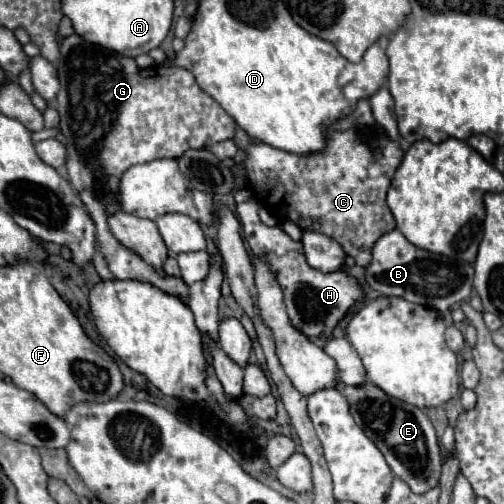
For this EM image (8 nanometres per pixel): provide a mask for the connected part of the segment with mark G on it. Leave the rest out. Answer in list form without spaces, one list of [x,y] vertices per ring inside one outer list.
[[[79,35],[65,37],[61,43],[61,61],[59,61],[59,81],[61,91],[57,95],[57,111],[61,115],[61,131],[67,137],[67,173],[69,181],[75,191],[81,195],[81,201],[89,209],[95,225],[97,225],[97,239],[101,243],[103,255],[109,261],[109,269],[117,279],[141,279],[151,281],[155,287],[163,289],[165,293],[177,295],[183,303],[187,303],[187,285],[179,277],[161,277],[157,271],[145,263],[139,255],[123,247],[109,231],[107,215],[119,211],[117,203],[117,187],[123,171],[135,163],[147,163],[153,157],[163,159],[177,159],[187,149],[201,149],[213,143],[233,139],[235,135],[235,121],[225,115],[219,103],[213,97],[203,93],[193,79],[193,75],[177,65],[155,65],[149,69],[139,69],[135,59],[121,57],[115,51],[103,49],[99,45],[83,41]]]

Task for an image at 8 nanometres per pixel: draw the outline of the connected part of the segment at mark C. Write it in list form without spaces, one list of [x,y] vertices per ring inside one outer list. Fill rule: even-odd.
[[[361,99],[357,103],[357,107],[337,119],[335,123],[331,123],[325,129],[325,147],[315,151],[315,153],[307,153],[307,155],[297,155],[297,153],[287,153],[281,149],[275,149],[267,143],[261,141],[253,141],[247,149],[245,149],[245,159],[243,159],[243,181],[245,185],[251,189],[253,197],[267,207],[271,213],[275,213],[277,219],[289,219],[295,225],[299,225],[299,229],[303,231],[317,231],[323,235],[329,235],[331,239],[335,239],[345,255],[355,259],[355,265],[359,267],[367,267],[371,261],[371,247],[375,245],[375,241],[383,235],[395,229],[395,219],[385,203],[385,195],[387,189],[391,185],[391,179],[399,167],[403,159],[403,149],[399,141],[391,141],[385,135],[385,129],[373,119],[371,107],[367,99]],[[371,165],[385,165],[381,171],[381,175],[369,175],[369,167]]]

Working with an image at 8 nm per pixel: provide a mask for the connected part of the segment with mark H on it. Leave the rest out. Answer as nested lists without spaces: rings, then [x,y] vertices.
[[[255,199],[237,205],[237,217],[243,225],[243,237],[255,255],[265,255],[269,259],[271,269],[277,275],[279,285],[285,293],[285,305],[291,323],[307,337],[317,337],[317,335],[331,337],[333,327],[343,319],[349,307],[363,297],[359,283],[343,271],[321,273],[309,267],[301,251],[301,243],[293,241],[281,227],[267,227],[265,223],[261,223],[257,211],[259,211],[259,203]]]

